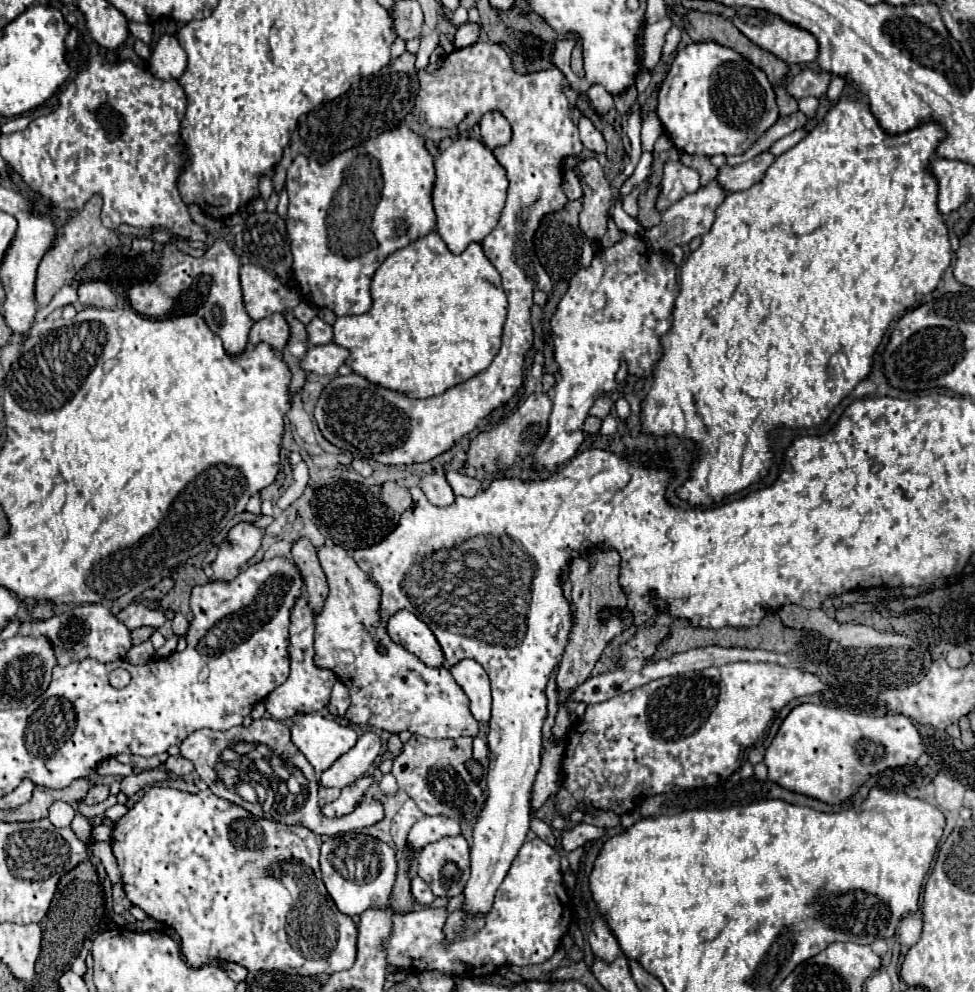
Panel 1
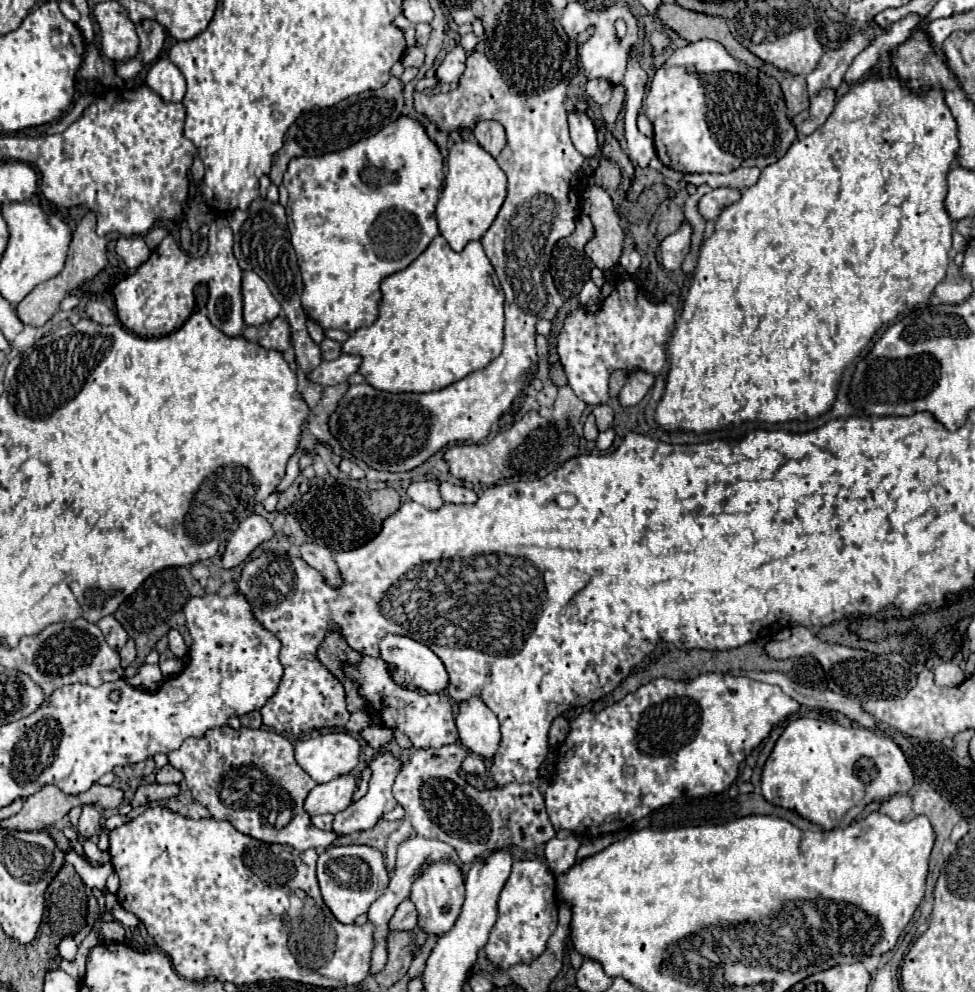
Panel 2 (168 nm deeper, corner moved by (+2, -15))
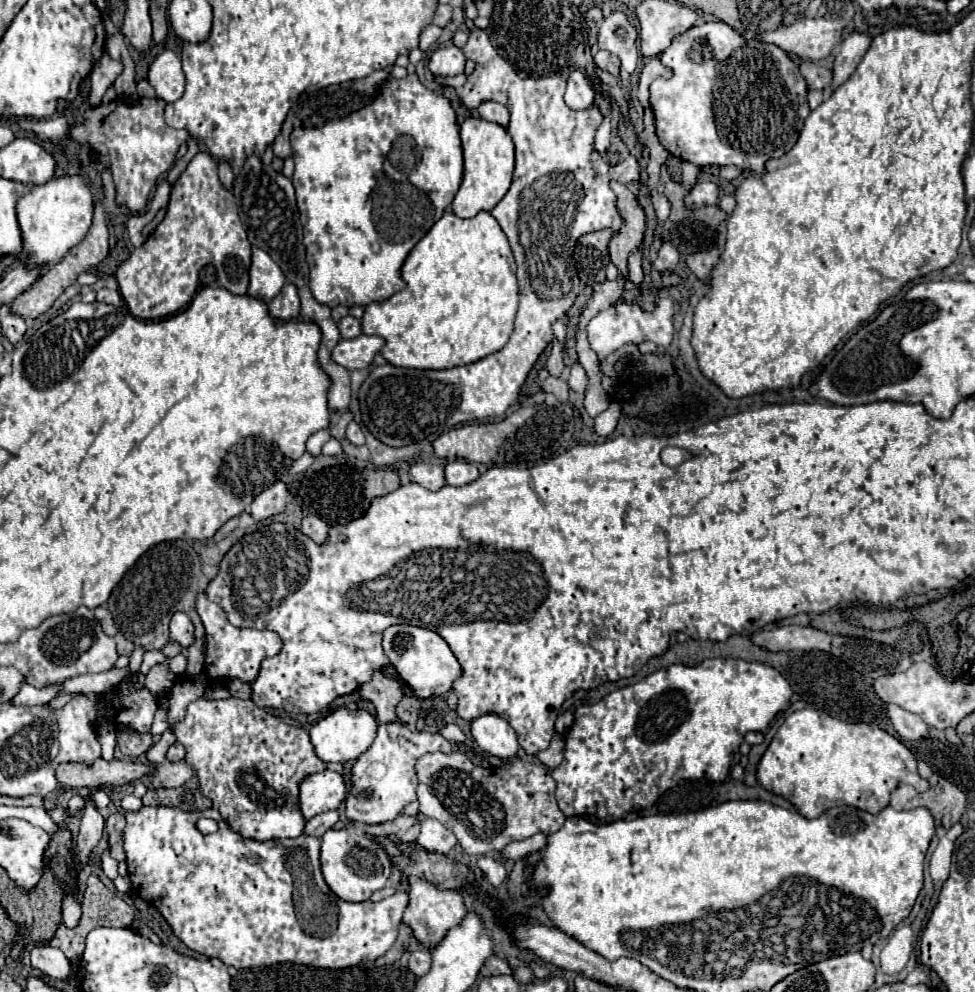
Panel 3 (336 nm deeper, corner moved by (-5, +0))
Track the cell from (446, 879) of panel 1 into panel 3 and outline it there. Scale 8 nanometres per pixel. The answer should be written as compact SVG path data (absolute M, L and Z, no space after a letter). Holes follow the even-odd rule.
M411 881L409 905L405 909L403 923L413 931L413 937L427 949L435 949L443 941L445 933L457 927L465 919L465 915L467 909L463 905L463 897L457 891L441 891L427 881Z

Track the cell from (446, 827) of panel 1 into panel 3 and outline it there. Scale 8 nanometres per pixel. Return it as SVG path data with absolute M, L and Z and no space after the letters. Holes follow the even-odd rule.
M423 819L417 843L427 851L449 853L453 849L453 845L457 843L457 837L453 835L451 829L443 827L437 819Z

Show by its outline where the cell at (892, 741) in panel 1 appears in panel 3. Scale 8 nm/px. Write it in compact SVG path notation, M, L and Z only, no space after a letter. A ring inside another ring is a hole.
M801 709L787 715L757 765L757 781L767 791L787 799L805 819L819 817L819 813L823 813L835 801L843 801L845 805L877 815L889 805L889 797L899 785L911 785L919 793L929 787L929 783L919 777L917 759L913 757L913 753L893 735L885 733L877 725L845 723L817 709Z

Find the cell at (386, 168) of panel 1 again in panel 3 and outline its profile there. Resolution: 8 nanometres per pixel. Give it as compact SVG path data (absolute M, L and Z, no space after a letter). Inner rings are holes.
M407 75L405 79L385 79L377 87L377 95L371 103L361 107L359 111L349 113L343 119L331 119L323 127L311 127L311 129L293 129L291 131L291 149L293 149L293 161L295 161L295 173L293 173L293 187L297 195L297 207L301 213L301 225L303 225L303 245L307 251L307 265L309 265L309 287L313 297L323 305L369 305L373 301L385 301L393 293L401 291L405 287L405 281L401 279L401 267L407 259L409 251L423 239L423 235L433 227L435 221L441 219L443 211L451 205L461 179L463 179L463 153L461 153L461 139L459 139L459 127L457 127L457 115L451 107L451 101L445 95L437 95L435 91L427 89L417 75Z

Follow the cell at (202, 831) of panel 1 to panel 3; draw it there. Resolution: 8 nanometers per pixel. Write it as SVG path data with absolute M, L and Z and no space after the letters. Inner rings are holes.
M141 807L141 811L137 813L125 813L127 819L127 827L123 833L123 841L125 841L125 853L127 853L127 869L129 869L129 879L133 883L133 891L149 901L151 905L155 905L161 915L167 919L167 923L171 925L173 933L193 951L205 955L205 957L215 957L221 959L225 965L233 965L235 969L251 969L251 967L267 967L267 965L277 965L277 963L299 963L299 965L311 965L311 967L321 967L321 969L345 969L345 967L353 967L353 965L367 965L373 963L377 957L381 957L397 939L397 927L401 923L403 911L407 907L407 893L405 891L397 891L395 895L373 903L373 901L361 901L361 903L349 903L339 899L335 893L331 893L331 889L325 885L323 875L321 875L321 865L319 865L319 849L321 849L321 841L317 837L295 837L295 839L283 839L283 841L251 841L245 837L239 837L239 833L231 833L227 829L227 825L223 825L223 819L219 817L219 813L215 809L207 809L207 811L183 811L183 809L175 809L175 807ZM201 817L211 817L219 823L219 831L211 833L211 835L203 835L201 831L197 831L197 819Z

